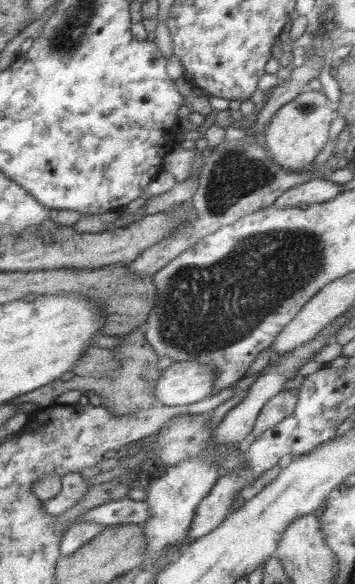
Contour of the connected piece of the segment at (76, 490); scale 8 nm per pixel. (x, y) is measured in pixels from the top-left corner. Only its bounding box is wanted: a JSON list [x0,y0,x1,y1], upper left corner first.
[43,473,89,517]

